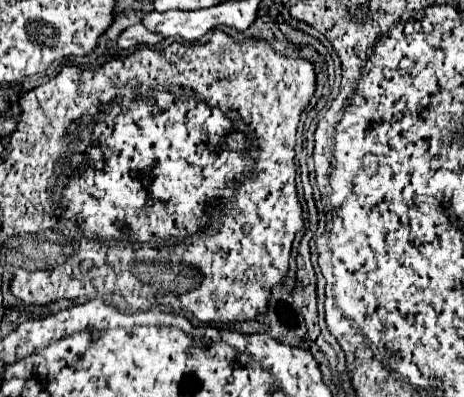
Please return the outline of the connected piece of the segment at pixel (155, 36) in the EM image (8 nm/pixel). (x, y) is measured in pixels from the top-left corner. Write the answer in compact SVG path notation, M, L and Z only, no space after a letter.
M142 23L128 27L128 29L118 37L118 45L120 45L122 49L134 47L134 45L138 45L138 43L140 43L140 45L158 45L158 43L162 43L162 41L164 41L162 33L154 33L154 31L146 29Z

